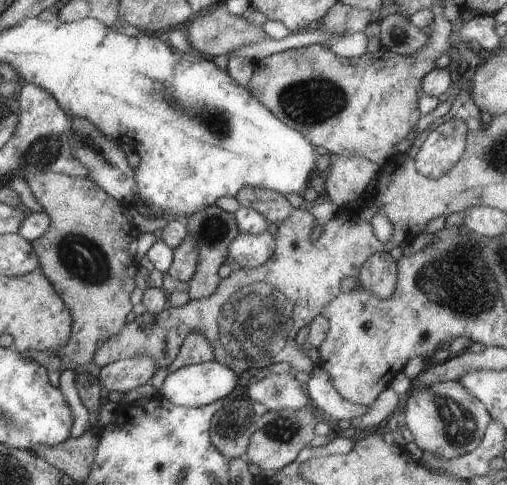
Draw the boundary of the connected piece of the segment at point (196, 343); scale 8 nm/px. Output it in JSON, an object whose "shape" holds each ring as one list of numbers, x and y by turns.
{"shape":[[189,332,185,336,184,344,181,344,180,353,176,360,169,366,169,372,175,372,193,364,214,361,215,350,201,332]]}

